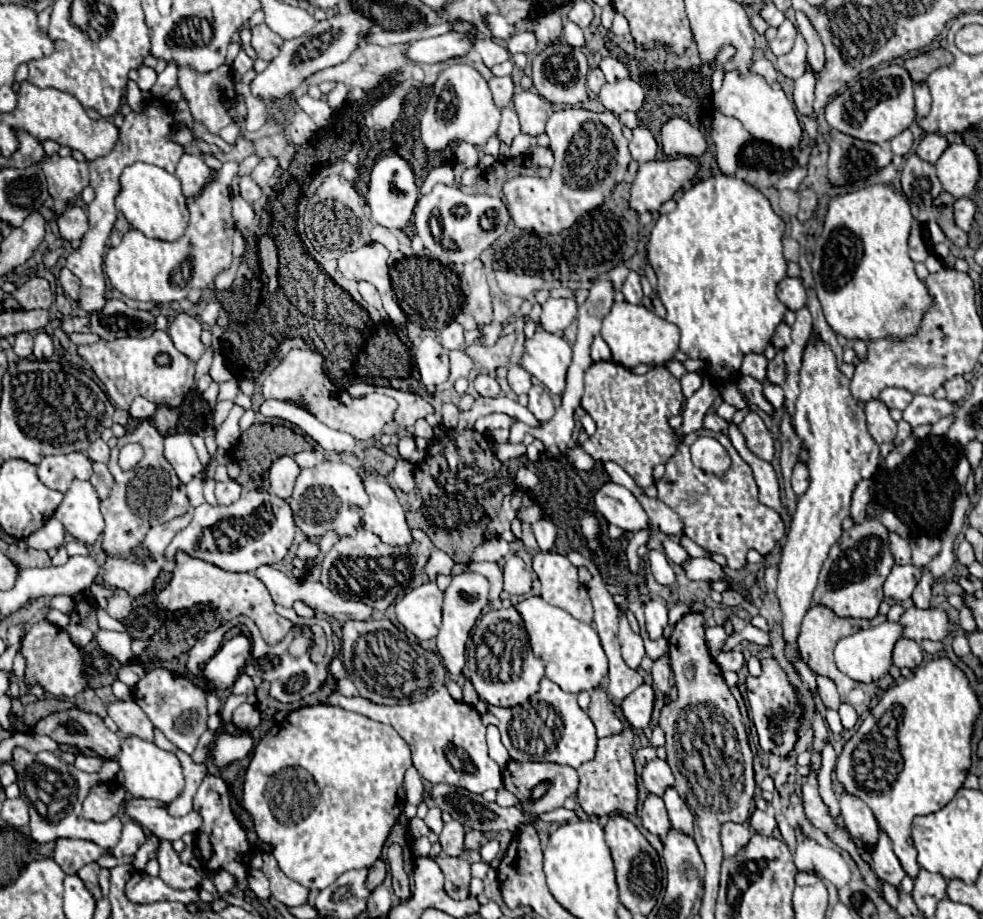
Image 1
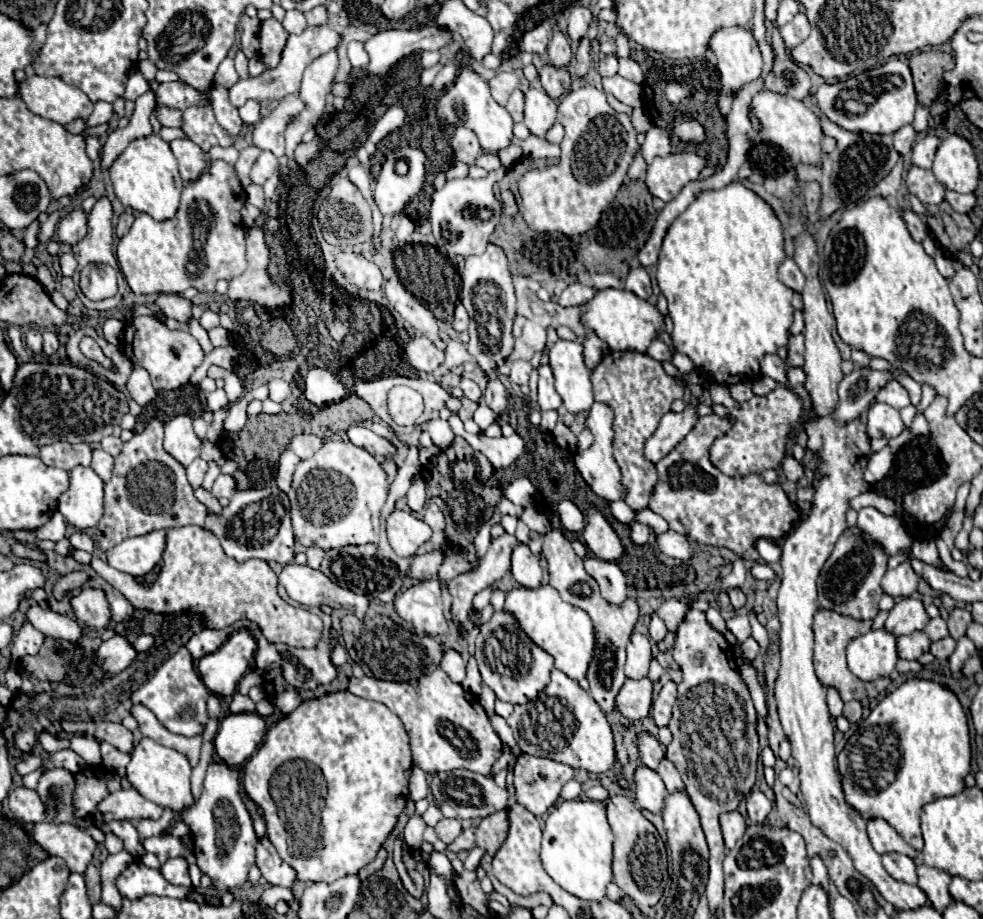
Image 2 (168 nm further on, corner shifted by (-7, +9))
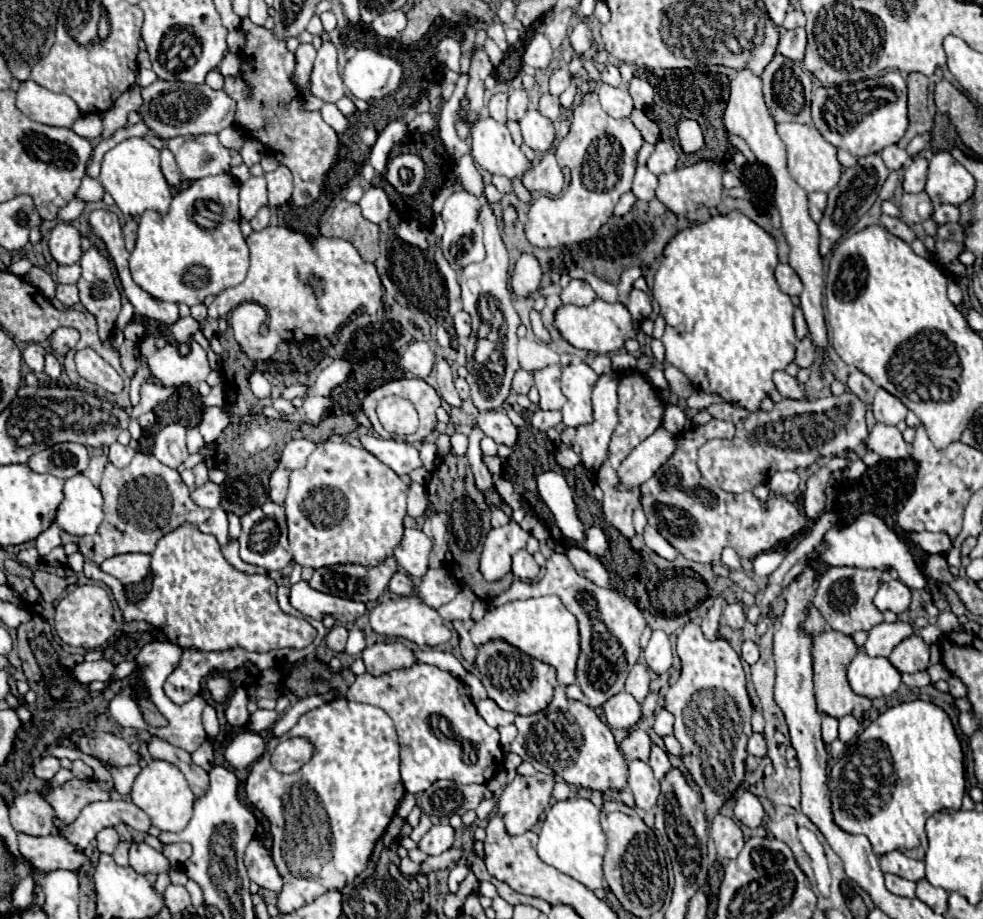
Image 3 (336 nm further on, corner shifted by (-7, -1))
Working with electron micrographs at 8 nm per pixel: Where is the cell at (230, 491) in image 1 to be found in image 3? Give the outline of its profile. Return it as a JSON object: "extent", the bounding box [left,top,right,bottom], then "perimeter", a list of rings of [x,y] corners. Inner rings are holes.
{"extent":[192,482,222,508],"perimeter":[[[206,482],[202,488],[192,490],[194,502],[202,508],[220,508],[220,500],[222,500],[220,494],[222,494],[222,490],[214,482]]]}

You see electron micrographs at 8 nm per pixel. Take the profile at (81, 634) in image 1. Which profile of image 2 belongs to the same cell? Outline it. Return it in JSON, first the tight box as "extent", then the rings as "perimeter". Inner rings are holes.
{"extent":[26,604,82,644],"perimeter":[[[32,604],[26,610],[26,618],[42,634],[48,634],[54,638],[64,638],[72,644],[78,644],[82,638],[82,626],[76,620],[62,616],[62,614],[56,614],[50,608],[40,608],[40,604]]]}

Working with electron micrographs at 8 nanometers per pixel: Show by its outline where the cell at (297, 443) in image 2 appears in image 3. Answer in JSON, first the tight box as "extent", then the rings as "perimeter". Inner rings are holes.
{"extent":[282,440,316,470],"perimeter":[[[292,440],[286,444],[286,448],[282,450],[282,466],[296,470],[300,466],[304,466],[304,462],[308,460],[308,456],[312,454],[312,450],[316,450],[316,444],[312,440]]]}

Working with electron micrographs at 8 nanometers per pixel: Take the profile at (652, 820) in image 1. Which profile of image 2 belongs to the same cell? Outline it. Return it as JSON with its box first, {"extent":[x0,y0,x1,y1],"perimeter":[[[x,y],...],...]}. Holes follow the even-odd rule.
{"extent":[632,766,666,814],"perimeter":[[[638,766],[632,782],[634,782],[634,792],[636,792],[638,806],[658,814],[664,806],[664,792],[666,792],[664,782],[660,780],[658,772],[650,770],[648,766]]]}

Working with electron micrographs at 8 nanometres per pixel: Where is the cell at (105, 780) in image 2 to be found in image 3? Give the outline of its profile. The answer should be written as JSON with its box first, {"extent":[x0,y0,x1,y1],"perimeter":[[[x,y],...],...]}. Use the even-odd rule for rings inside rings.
{"extent":[44,778,110,824],"perimeter":[[[72,778],[70,782],[64,782],[62,786],[50,790],[50,794],[44,798],[54,808],[60,820],[72,824],[78,818],[80,810],[84,810],[84,806],[98,800],[110,800],[110,794],[102,790],[94,780]]]}

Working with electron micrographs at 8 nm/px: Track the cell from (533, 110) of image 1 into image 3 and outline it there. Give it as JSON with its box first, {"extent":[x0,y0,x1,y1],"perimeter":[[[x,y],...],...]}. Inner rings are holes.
{"extent":[520,110,554,152],"perimeter":[[[528,110],[520,120],[524,144],[528,144],[534,152],[546,152],[554,146],[554,124],[544,118],[538,110]]]}

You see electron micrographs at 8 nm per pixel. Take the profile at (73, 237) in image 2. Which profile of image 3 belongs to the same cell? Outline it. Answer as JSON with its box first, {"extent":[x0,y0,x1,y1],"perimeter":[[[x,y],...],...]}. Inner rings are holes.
{"extent":[50,222,82,264],"perimeter":[[[60,222],[50,236],[50,252],[58,264],[76,264],[82,256],[80,232],[66,222]]]}

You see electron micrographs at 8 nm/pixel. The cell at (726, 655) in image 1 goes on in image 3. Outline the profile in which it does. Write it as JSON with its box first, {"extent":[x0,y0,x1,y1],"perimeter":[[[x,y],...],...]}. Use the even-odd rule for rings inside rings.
{"extent":[742,640,758,666],"perimeter":[[[746,640],[742,644],[742,658],[752,666],[758,662],[758,646],[752,642],[752,640]]]}

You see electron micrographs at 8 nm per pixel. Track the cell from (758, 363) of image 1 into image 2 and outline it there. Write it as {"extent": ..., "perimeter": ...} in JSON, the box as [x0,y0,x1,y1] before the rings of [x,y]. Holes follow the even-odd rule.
{"extent":[760,354,788,384],"perimeter":[[[778,354],[764,356],[764,360],[762,360],[760,366],[762,366],[762,374],[774,378],[780,384],[786,384],[788,382],[788,378],[786,378],[786,362]]]}

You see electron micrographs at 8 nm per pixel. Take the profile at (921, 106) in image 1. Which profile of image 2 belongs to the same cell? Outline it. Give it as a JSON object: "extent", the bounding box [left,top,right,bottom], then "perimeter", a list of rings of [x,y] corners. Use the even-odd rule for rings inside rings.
{"extent":[912,106,930,132],"perimeter":[[[924,106],[916,108],[916,116],[914,116],[914,122],[912,122],[912,128],[916,132],[924,132],[928,128],[928,114],[930,114],[930,110],[924,108]]]}

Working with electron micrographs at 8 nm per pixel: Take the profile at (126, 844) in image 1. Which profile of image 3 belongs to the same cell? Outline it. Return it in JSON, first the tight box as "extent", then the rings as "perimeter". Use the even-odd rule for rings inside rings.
{"extent":[96,828,120,854],"perimeter":[[[104,828],[98,836],[96,836],[96,842],[98,842],[98,850],[102,854],[114,854],[120,838],[118,838],[118,832],[114,828]]]}

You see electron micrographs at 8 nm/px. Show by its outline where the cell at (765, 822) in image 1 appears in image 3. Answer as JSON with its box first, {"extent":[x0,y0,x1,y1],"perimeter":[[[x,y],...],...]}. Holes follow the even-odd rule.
{"extent":[734,790,764,828],"perimeter":[[[738,790],[734,796],[734,816],[748,828],[760,828],[764,824],[764,808],[760,800],[748,790]]]}

